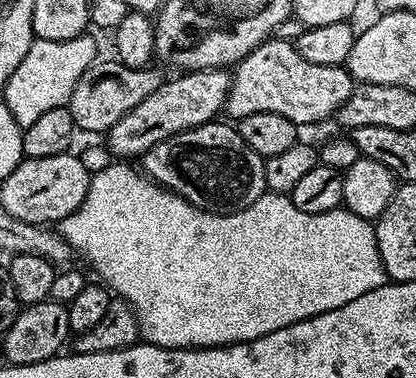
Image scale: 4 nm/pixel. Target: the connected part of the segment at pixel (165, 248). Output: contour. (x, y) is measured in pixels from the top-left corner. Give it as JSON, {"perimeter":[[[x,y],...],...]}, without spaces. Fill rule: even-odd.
{"perimeter":[[[113,162],[106,168],[94,171],[89,178],[87,198],[67,218],[59,222],[59,234],[69,243],[70,249],[77,252],[98,272],[106,288],[112,290],[120,299],[125,300],[137,313],[137,325],[141,331],[140,339],[147,344],[160,348],[219,348],[227,344],[242,344],[255,338],[263,338],[275,330],[283,330],[300,320],[306,320],[320,312],[335,310],[363,298],[371,290],[381,288],[387,283],[385,267],[377,245],[377,229],[372,223],[359,218],[342,206],[327,210],[323,214],[307,214],[293,205],[288,195],[280,192],[265,191],[254,204],[238,212],[208,212],[191,202],[187,202],[179,193],[153,183],[144,172],[133,168],[129,162]]]}

